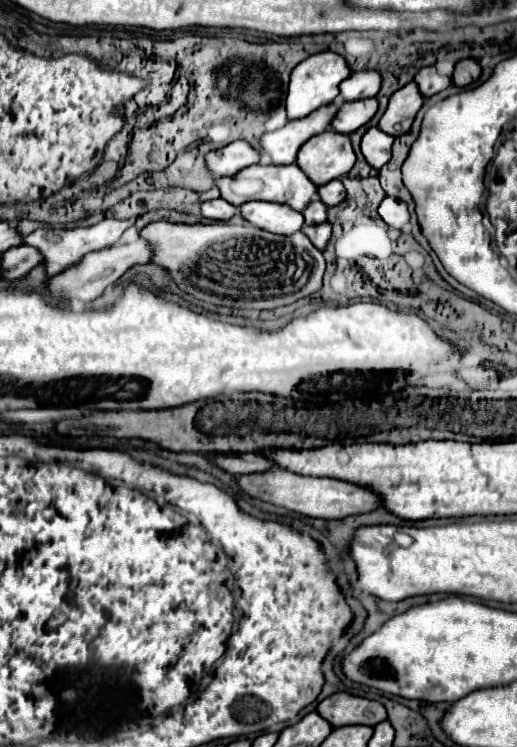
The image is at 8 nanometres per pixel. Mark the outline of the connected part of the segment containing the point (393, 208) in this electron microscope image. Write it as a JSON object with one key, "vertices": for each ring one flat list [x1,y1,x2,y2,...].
{"vertices":[[383,198,383,202,379,204,377,208,379,216,383,218,383,222,391,228,397,228,401,230,407,222,409,222,409,210,407,210,407,204,405,202,399,202,395,198]]}

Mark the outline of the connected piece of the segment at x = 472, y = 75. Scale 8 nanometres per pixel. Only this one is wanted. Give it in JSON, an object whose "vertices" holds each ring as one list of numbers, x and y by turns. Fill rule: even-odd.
{"vertices":[[465,58,465,60,461,60,461,62,455,64,455,72,453,72,451,80,453,80,455,86,463,88,463,86,469,86,473,80,477,80,479,74,481,74,481,68,479,68,477,60]]}

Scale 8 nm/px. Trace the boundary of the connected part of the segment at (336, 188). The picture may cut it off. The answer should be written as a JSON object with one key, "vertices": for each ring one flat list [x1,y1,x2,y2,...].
{"vertices":[[331,180,329,184,319,186,317,194,319,194,321,202,331,208,331,206,337,206,339,202,345,200,345,186,341,184,341,180]]}

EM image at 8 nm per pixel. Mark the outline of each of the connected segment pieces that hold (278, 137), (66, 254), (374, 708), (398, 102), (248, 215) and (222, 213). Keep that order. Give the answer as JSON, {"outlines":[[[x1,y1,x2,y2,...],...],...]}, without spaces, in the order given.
{"outlines":[[[337,98,337,102,331,102,329,106,321,106,321,110,315,110,313,114,309,114,309,118,289,120,283,128,263,134,261,138,263,152,271,156,273,164,293,164,299,148,311,136,317,136,329,128,341,104,343,100]],[[105,218,105,220,101,220,95,226,75,228,75,230,65,230,65,228,39,228,39,230,31,232,25,238,25,244,27,246,33,246,33,248,37,248,41,252,43,264,45,264,45,274,47,276,55,276,61,270,65,270,65,268,73,266,75,262,79,262,79,258,85,256,87,252,95,252,95,250,109,248,109,246,117,244,117,240,121,238,121,234,131,224,135,224,135,218,129,218,129,220,111,220,111,218]],[[337,692,325,698,317,706,317,712,335,728,349,724,377,726,379,722,387,720,387,710,383,704,361,696,351,696,347,692]],[[409,82,389,98,389,106,379,120,377,128,389,136,401,136,409,132,415,114,423,106,423,96,415,82]],[[245,202,241,204,241,216,253,226,281,236,293,234,303,226,301,212,277,202]],[[217,198,217,200,203,202,201,204,201,214,205,218,209,218,209,220,221,220,221,222,225,222,225,220,233,218,235,208,229,202,225,202,223,198]]]}

